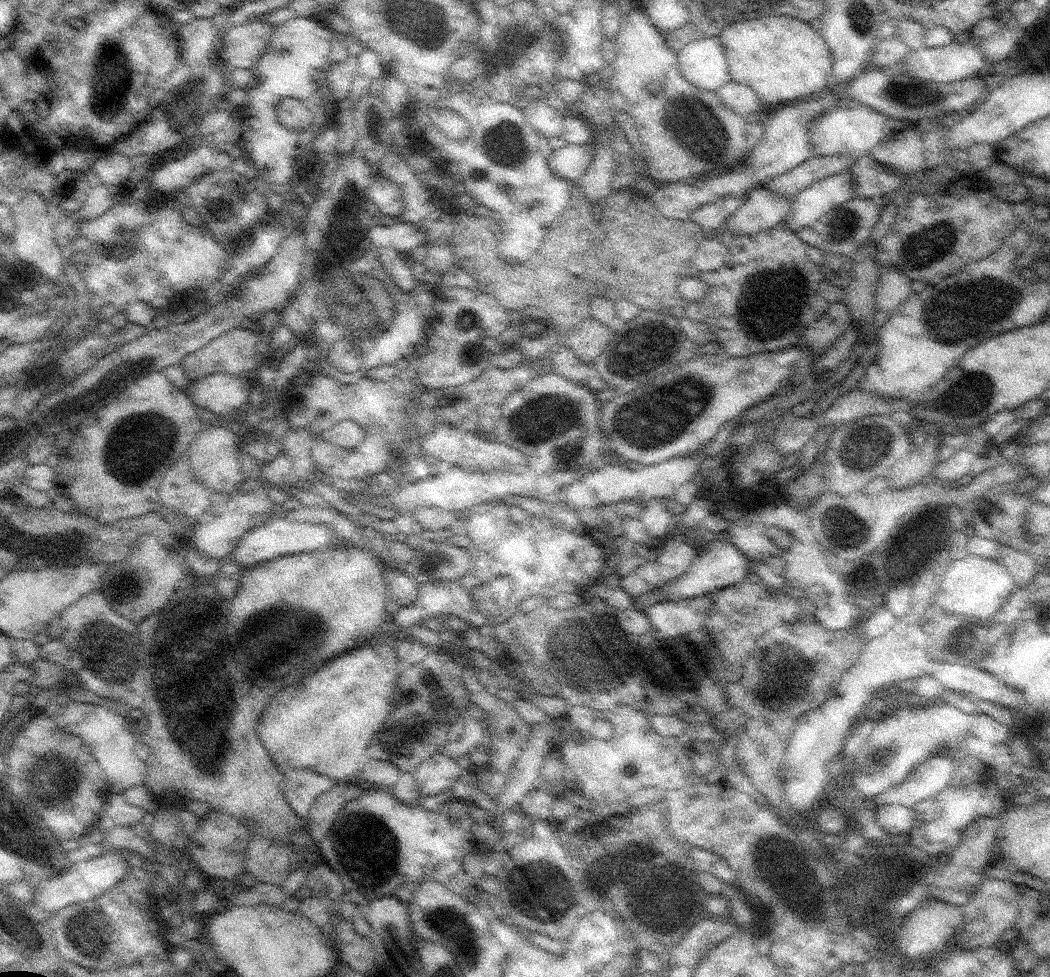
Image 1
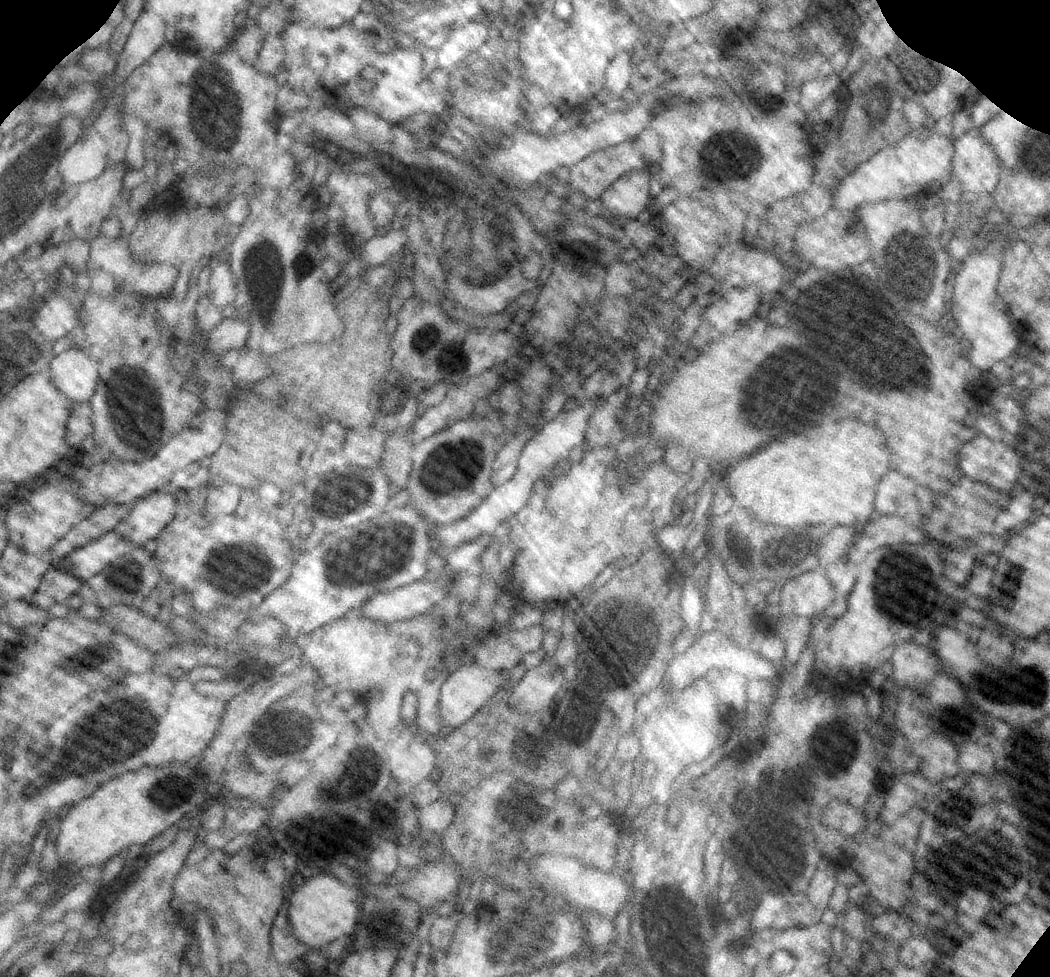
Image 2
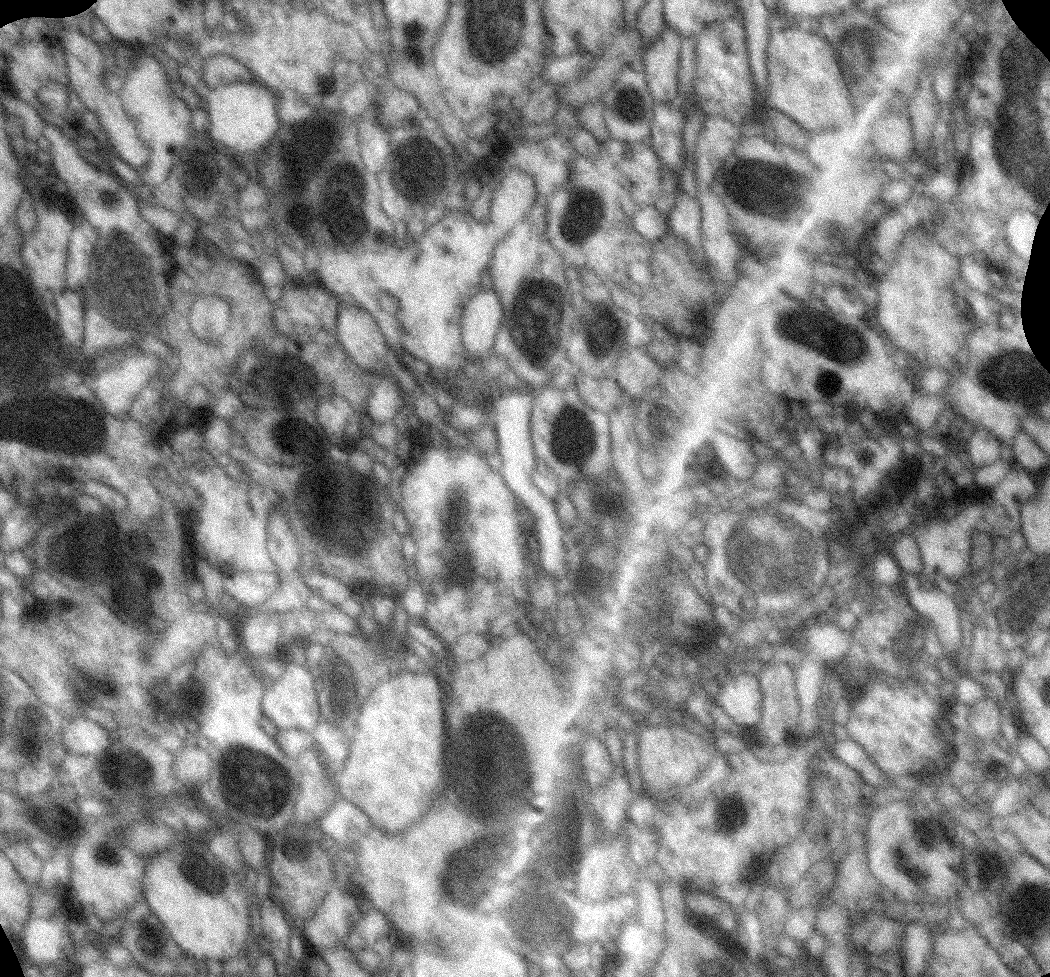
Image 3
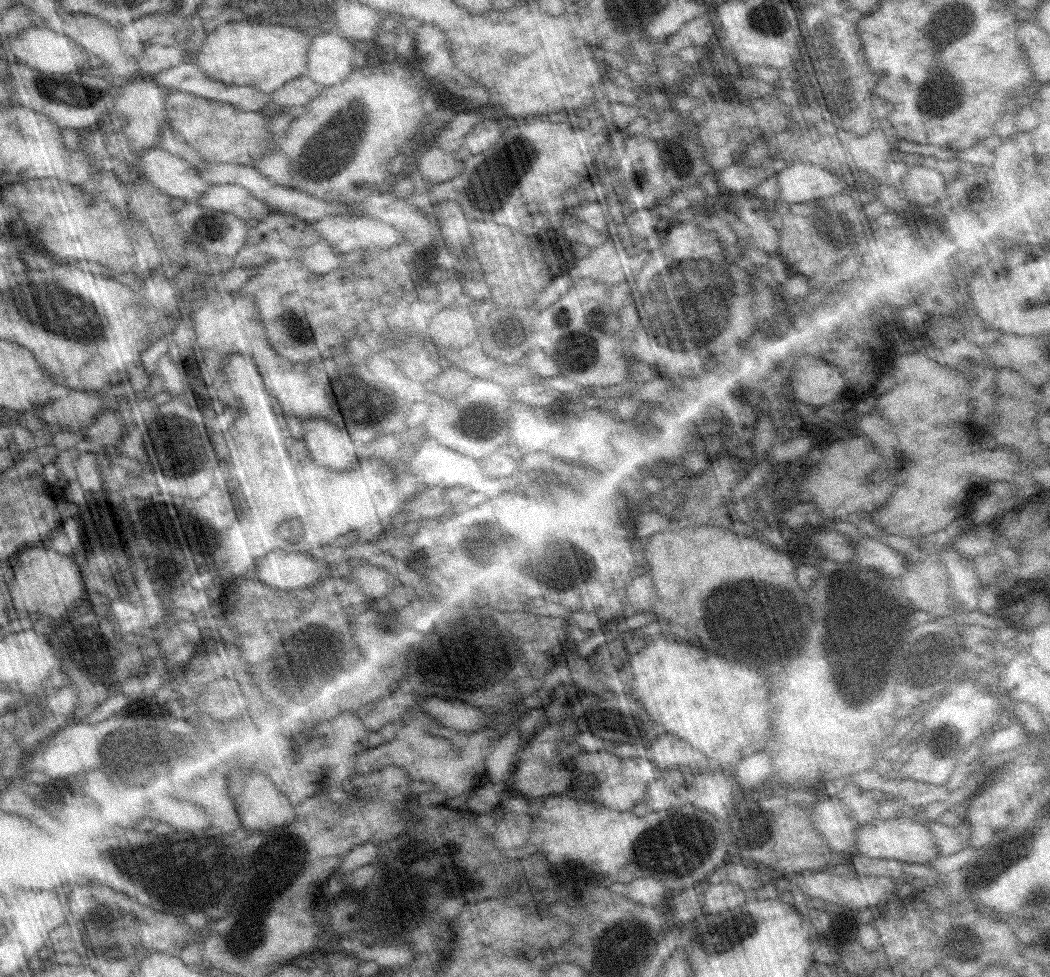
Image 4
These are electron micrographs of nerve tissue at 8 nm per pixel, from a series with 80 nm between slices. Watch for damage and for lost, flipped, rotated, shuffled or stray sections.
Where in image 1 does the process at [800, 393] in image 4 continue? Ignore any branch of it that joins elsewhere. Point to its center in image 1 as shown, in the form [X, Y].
[224, 395]

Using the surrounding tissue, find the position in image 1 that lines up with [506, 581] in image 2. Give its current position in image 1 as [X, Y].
[609, 529]

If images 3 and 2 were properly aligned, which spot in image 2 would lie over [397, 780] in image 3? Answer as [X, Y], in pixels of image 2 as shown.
[831, 467]

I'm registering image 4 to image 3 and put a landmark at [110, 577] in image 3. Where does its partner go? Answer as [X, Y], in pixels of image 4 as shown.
[432, 889]

